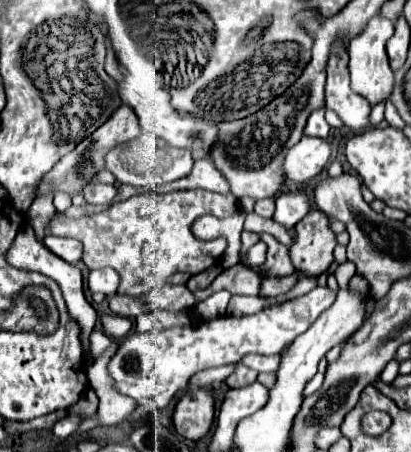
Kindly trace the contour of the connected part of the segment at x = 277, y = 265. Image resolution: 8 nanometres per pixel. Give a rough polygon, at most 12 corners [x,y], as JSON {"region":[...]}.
{"region":[[260,235],[268,245],[260,277],[288,277],[290,265],[288,247],[272,235]]}

